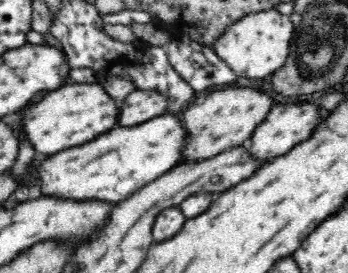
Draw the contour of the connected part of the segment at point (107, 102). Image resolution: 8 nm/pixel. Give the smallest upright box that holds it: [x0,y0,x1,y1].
[21,83,120,154]

